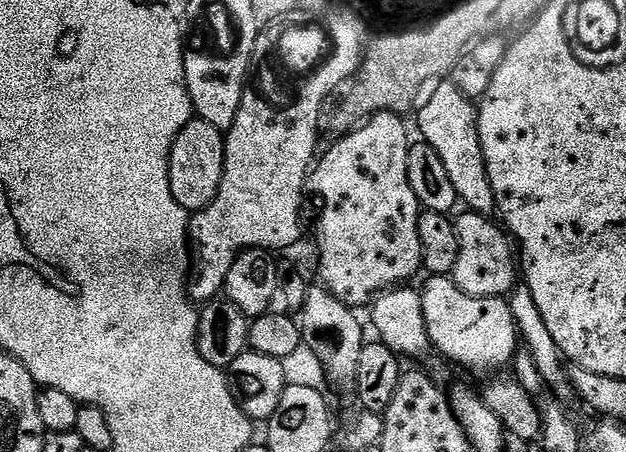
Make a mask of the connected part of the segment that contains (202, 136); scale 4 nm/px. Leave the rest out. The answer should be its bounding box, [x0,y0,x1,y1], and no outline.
[170,117,226,211]

